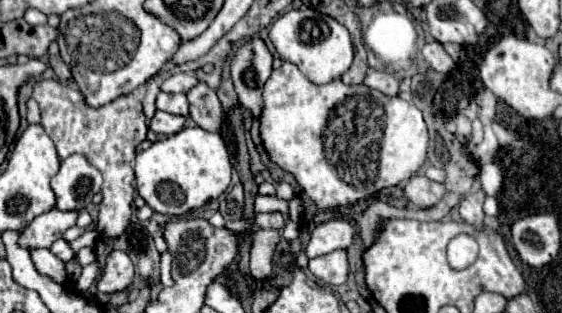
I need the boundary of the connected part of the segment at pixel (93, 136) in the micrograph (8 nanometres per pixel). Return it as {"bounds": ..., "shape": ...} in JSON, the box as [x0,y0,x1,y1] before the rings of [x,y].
{"bounds":[32,81,148,239],"shape":[[[38,81],[34,85],[34,95],[32,95],[38,105],[40,105],[40,113],[42,113],[42,127],[44,131],[50,135],[60,159],[66,159],[72,153],[84,153],[90,163],[100,169],[104,183],[102,183],[102,203],[100,203],[100,213],[98,213],[98,231],[104,237],[116,239],[120,237],[120,233],[124,233],[124,229],[128,229],[130,225],[130,217],[132,217],[132,199],[134,199],[134,191],[136,191],[136,177],[134,177],[134,169],[132,169],[132,161],[136,157],[136,147],[146,141],[146,131],[148,131],[148,123],[142,111],[142,103],[136,101],[132,97],[132,93],[118,97],[116,101],[110,101],[108,105],[102,105],[100,109],[92,109],[86,101],[84,95],[70,85],[62,85],[60,81]]]}

